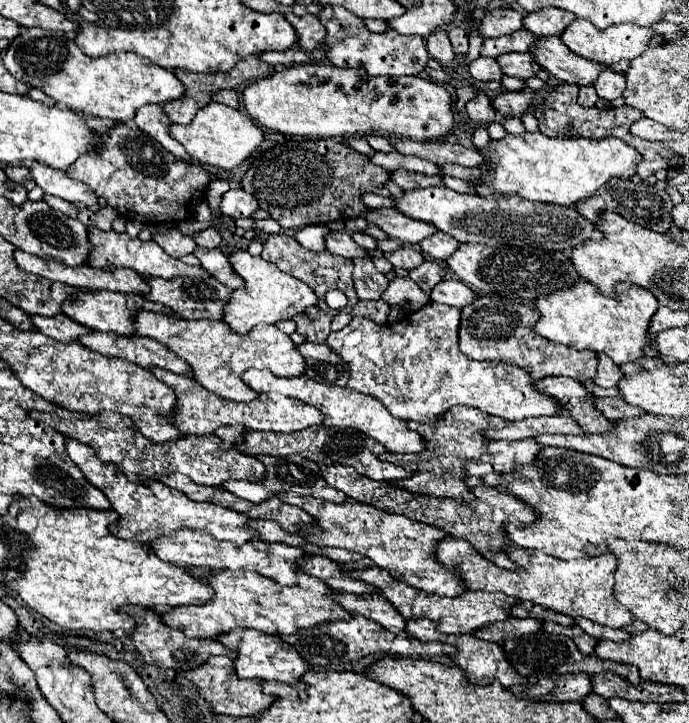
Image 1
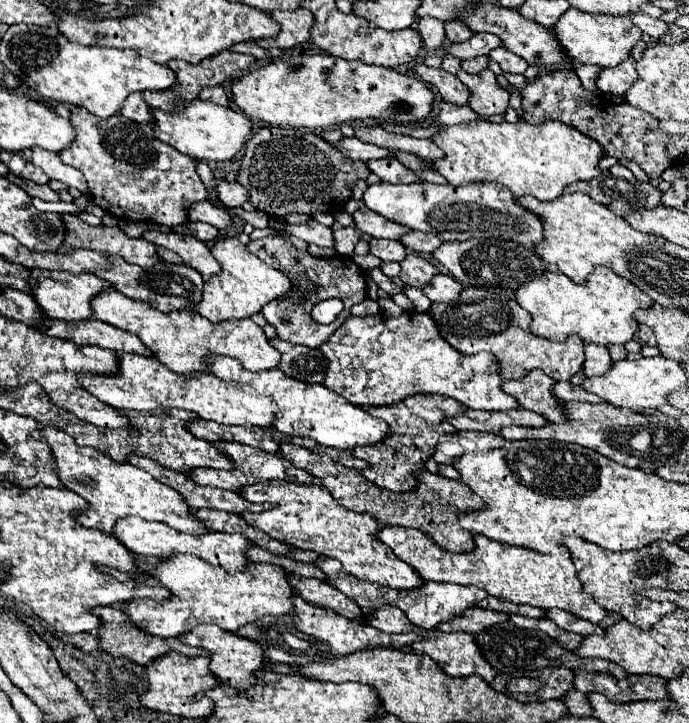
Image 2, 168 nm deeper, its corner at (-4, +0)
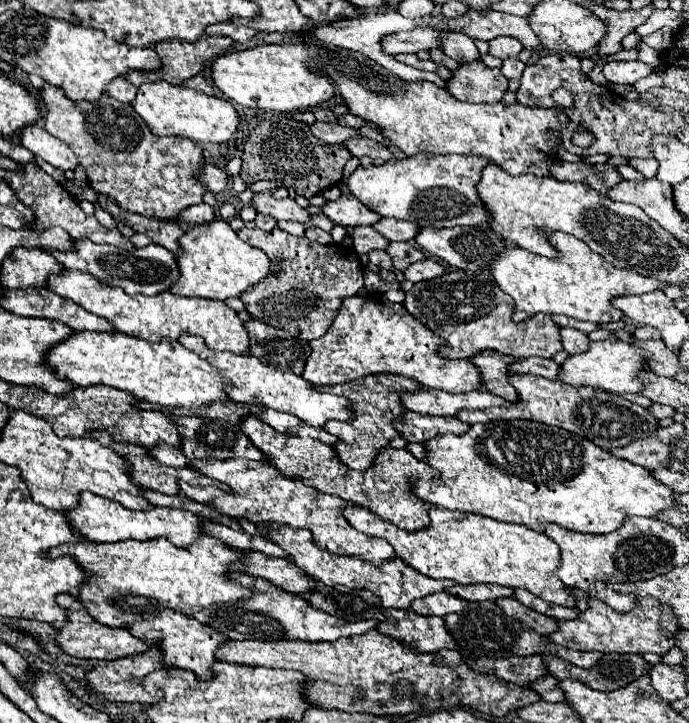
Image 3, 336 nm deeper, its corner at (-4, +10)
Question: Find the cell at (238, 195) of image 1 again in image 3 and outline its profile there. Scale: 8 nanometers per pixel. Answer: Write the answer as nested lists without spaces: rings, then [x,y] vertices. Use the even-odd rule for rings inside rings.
[[[211,164],[205,166],[205,170],[201,172],[199,180],[203,180],[203,182],[207,184],[207,190],[213,192],[213,194],[223,192],[223,190],[227,188],[227,184],[229,184],[229,176],[227,176],[227,172],[221,170],[221,168],[217,168],[217,166],[211,166]]]

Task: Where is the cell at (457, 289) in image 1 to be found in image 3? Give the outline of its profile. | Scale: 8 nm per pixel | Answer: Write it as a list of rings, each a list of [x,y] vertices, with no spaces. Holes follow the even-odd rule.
[[[425,258],[425,260],[411,264],[403,274],[405,274],[405,280],[409,282],[421,282],[421,280],[433,280],[437,276],[443,276],[445,268],[437,260]]]

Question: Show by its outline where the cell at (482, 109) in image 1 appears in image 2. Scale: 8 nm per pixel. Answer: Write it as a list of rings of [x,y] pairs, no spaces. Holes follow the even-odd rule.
[[[417,64],[413,68],[413,72],[419,76],[421,82],[429,84],[431,88],[435,88],[443,100],[447,102],[453,102],[453,104],[461,104],[465,106],[467,104],[467,98],[469,98],[469,90],[463,88],[461,80],[445,70],[435,70],[435,68],[427,68],[423,64]]]

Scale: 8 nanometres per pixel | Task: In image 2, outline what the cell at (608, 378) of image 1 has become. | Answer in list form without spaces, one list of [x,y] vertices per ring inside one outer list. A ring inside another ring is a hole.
[[[585,344],[585,362],[583,362],[583,374],[587,378],[595,374],[603,374],[611,366],[611,356],[605,346],[597,344]]]

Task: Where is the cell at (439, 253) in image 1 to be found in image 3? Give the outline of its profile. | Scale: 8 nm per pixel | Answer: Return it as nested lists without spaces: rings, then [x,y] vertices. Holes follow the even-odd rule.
[[[381,218],[373,228],[381,232],[387,240],[403,240],[403,242],[413,242],[419,232],[419,228],[413,222],[397,218]]]

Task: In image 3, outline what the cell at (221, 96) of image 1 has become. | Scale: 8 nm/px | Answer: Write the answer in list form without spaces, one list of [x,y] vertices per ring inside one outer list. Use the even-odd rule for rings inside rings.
[[[201,74],[193,76],[193,80],[187,80],[187,82],[185,82],[185,86],[187,86],[187,88],[195,88],[195,90],[199,90],[199,92],[207,94],[207,96],[213,96],[213,94],[215,94],[213,86],[211,86],[211,84],[201,76]]]

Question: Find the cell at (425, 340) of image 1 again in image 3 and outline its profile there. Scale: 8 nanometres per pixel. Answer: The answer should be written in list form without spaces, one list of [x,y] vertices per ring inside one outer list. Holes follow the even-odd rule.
[[[379,294],[349,296],[343,300],[329,330],[321,338],[311,340],[313,352],[303,376],[315,386],[333,386],[371,374],[403,374],[427,388],[451,394],[481,390],[481,372],[475,364],[471,360],[443,358],[439,354],[441,346],[445,346],[445,340],[413,318],[403,304],[393,304]]]

